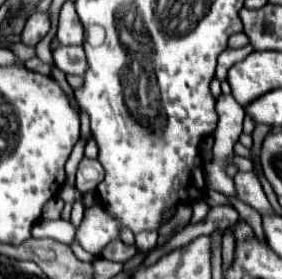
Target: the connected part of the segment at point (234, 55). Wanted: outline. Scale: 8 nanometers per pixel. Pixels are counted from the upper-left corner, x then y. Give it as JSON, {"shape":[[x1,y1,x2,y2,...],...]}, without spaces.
{"shape":[[245,45,245,47,241,47,241,49,225,49,217,59,215,75,218,80,223,83,227,78,229,67,231,67,233,63,241,61,241,59,243,59,245,55,249,55,251,51,253,51,253,45]]}

